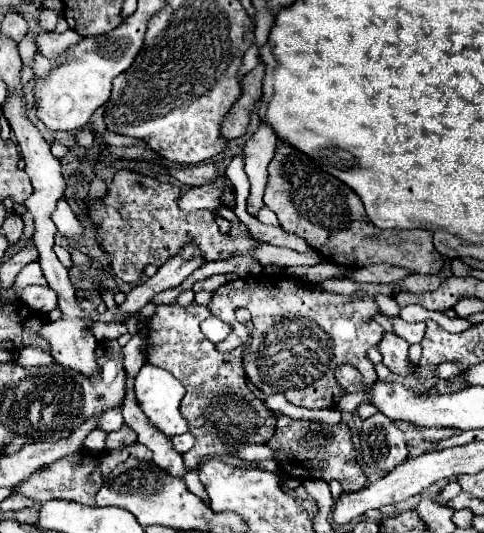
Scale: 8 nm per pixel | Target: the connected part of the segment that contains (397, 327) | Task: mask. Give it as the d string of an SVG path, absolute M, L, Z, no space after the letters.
M387 316L387 320L393 324L393 332L397 336L401 336L403 340L407 340L409 344L420 343L425 332L425 324L409 324L405 320L401 320L399 316Z

